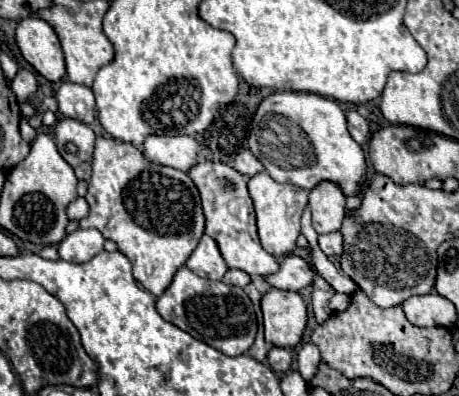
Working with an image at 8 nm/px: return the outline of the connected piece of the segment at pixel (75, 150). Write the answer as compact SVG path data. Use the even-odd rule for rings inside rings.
M63 118L55 126L55 142L61 156L75 168L83 162L91 162L93 146L95 146L95 132L91 126L81 124L77 120Z

